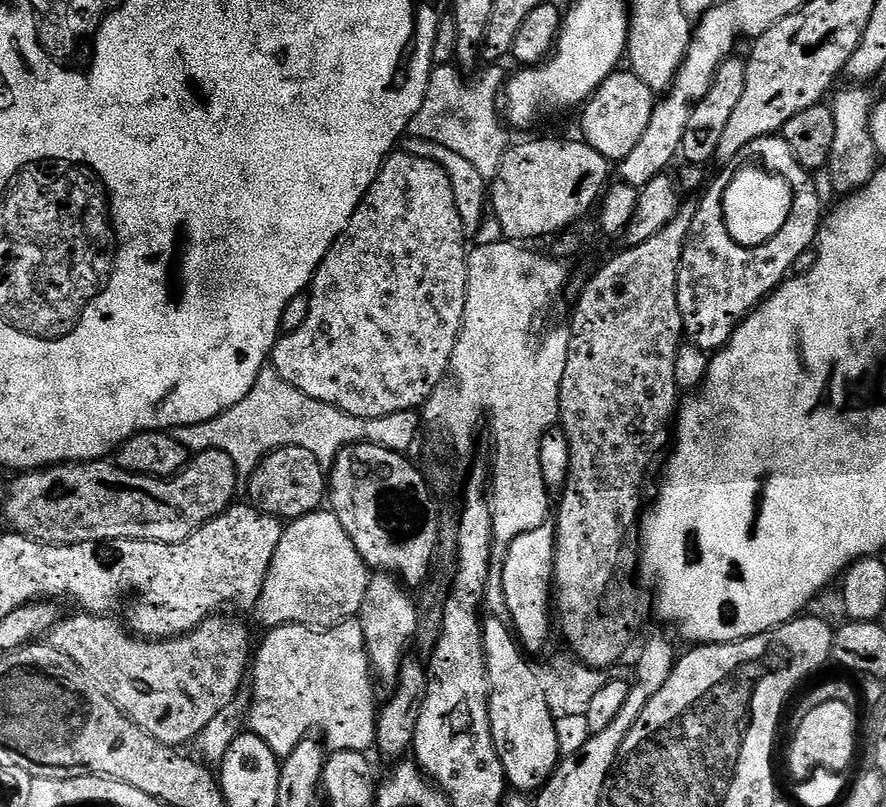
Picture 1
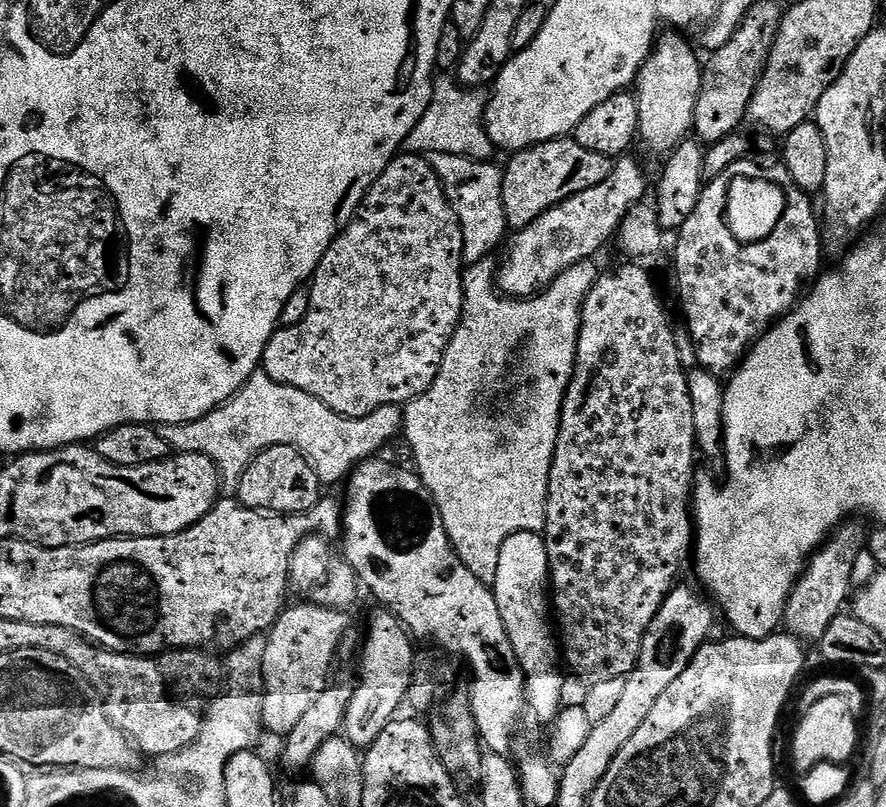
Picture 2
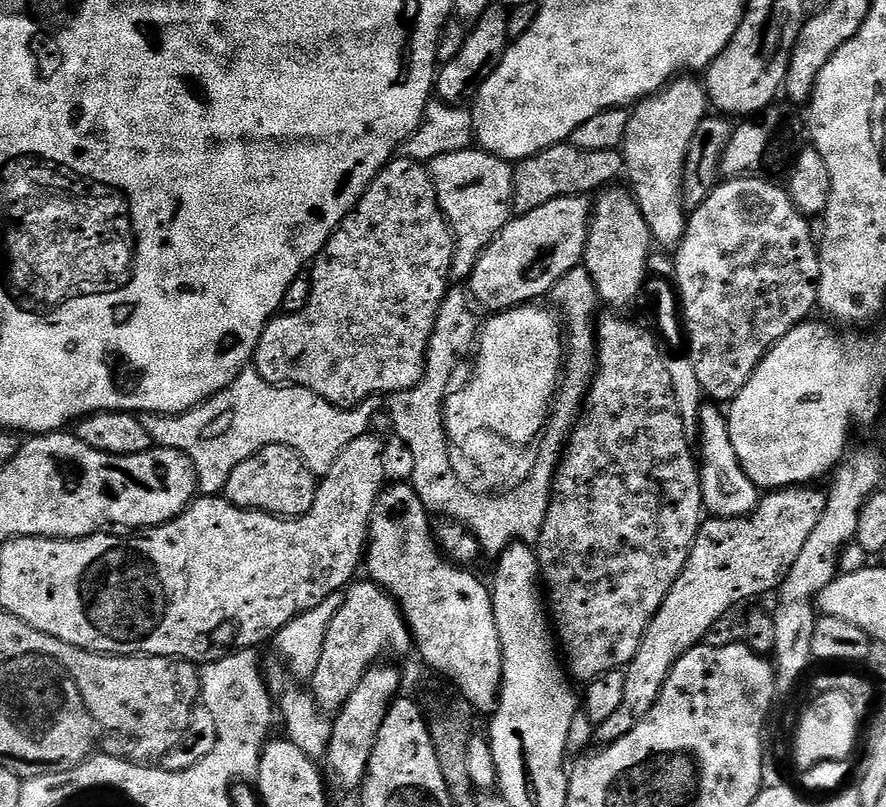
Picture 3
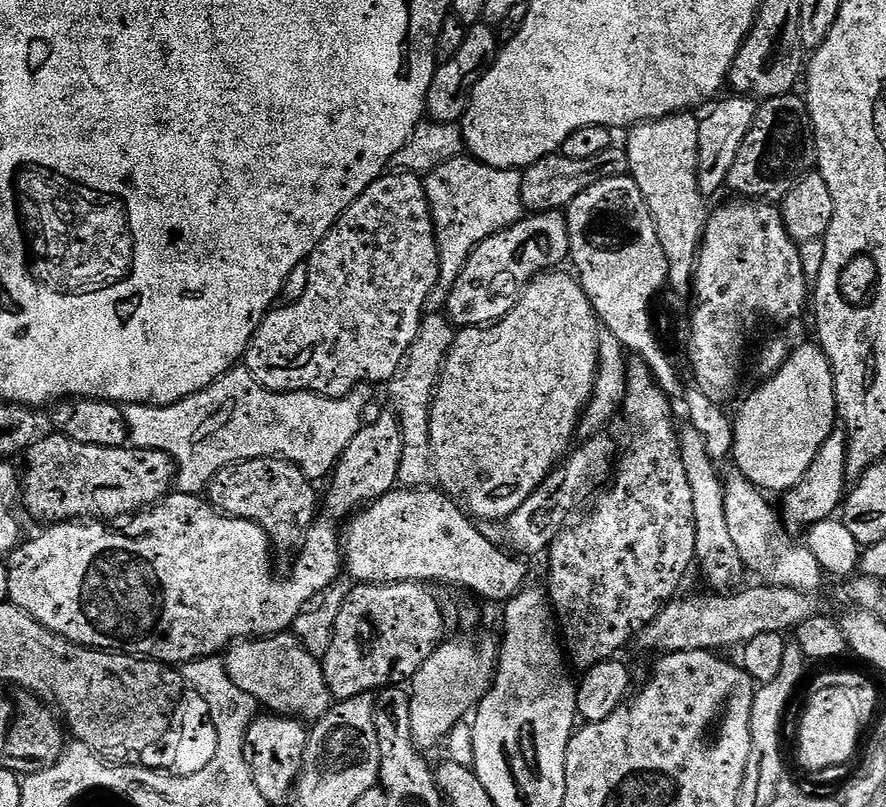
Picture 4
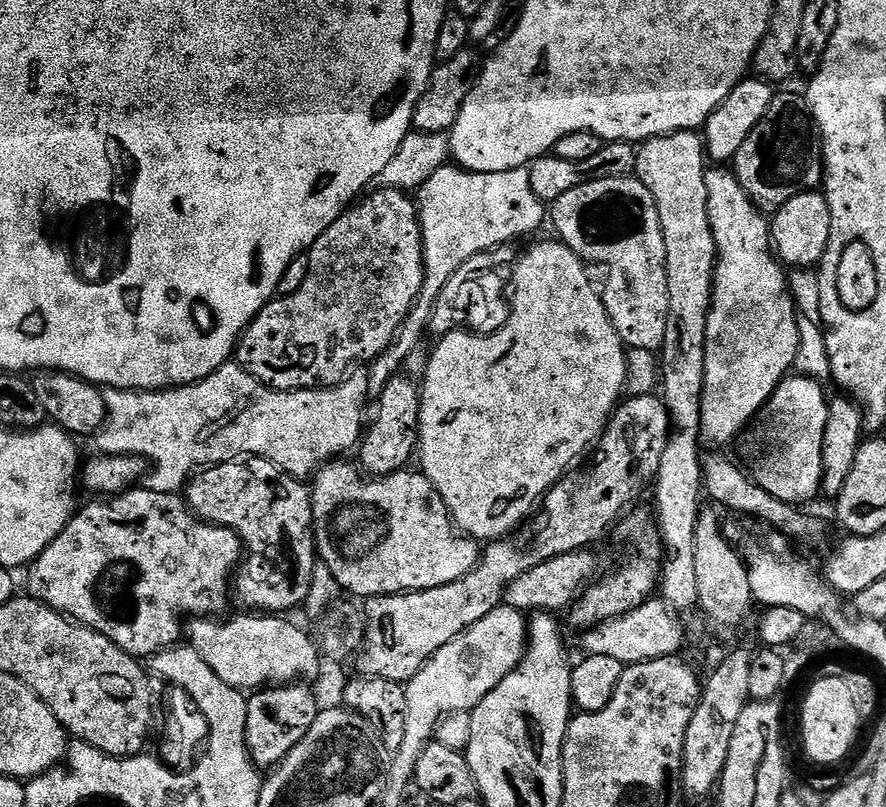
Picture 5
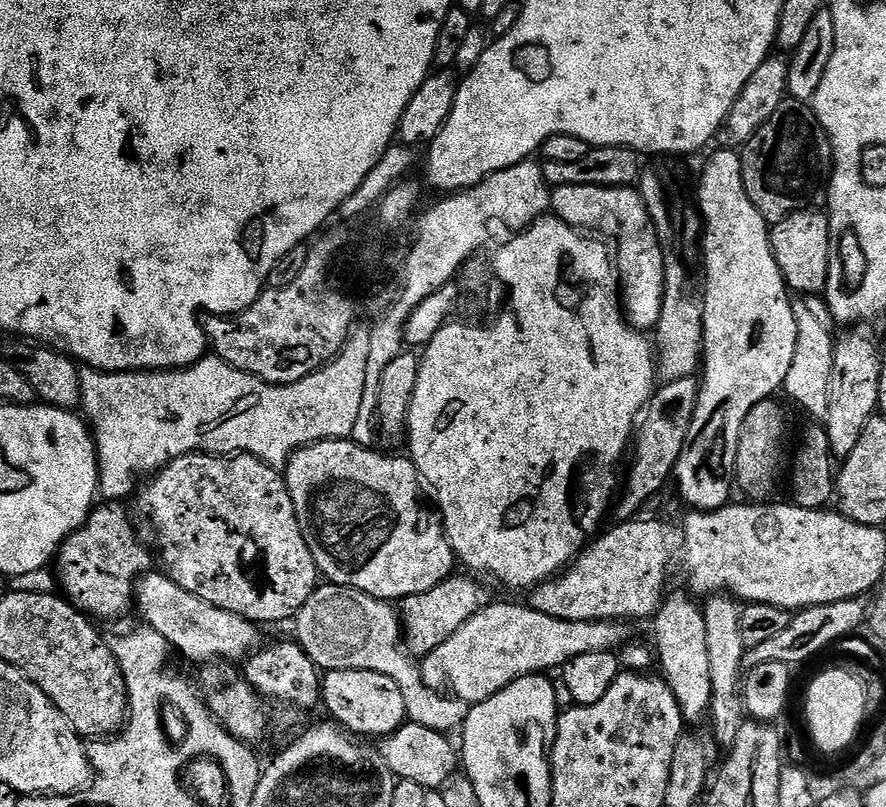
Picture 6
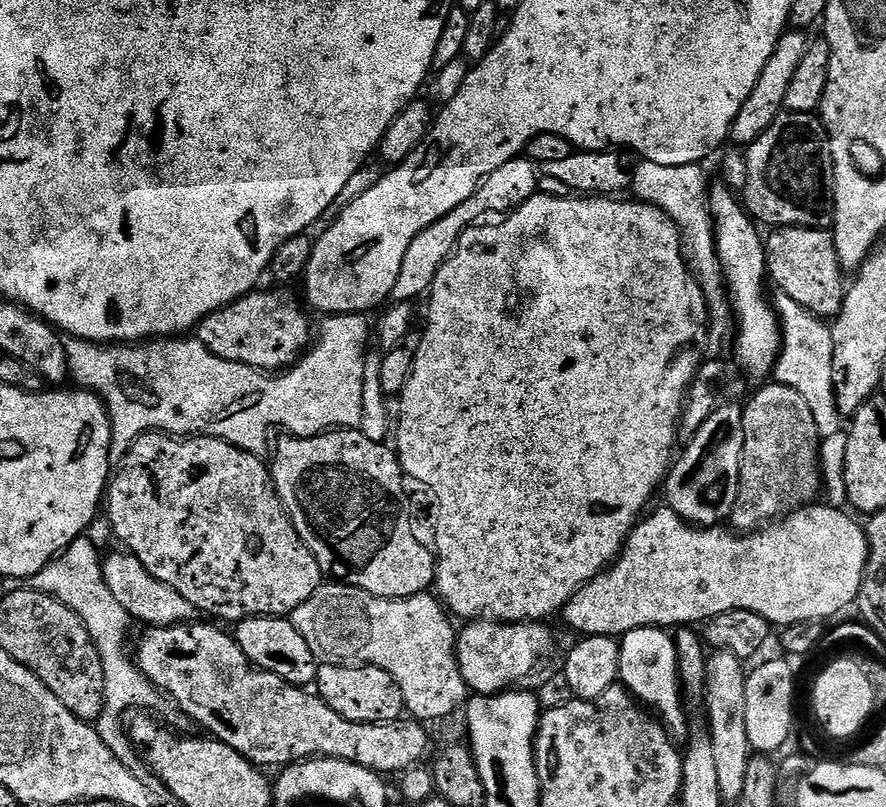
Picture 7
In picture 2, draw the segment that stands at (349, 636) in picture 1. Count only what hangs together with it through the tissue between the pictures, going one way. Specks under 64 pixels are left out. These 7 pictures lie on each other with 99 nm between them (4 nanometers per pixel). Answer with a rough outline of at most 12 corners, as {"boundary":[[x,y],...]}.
{"boundary":[[300,602],[269,629],[261,720],[287,737],[350,626]]}

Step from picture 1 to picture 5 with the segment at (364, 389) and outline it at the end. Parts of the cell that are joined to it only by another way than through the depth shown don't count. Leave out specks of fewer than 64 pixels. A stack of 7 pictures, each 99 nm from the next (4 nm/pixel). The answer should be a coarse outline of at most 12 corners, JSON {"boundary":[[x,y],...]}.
{"boundary":[[377,187],[241,332],[281,392],[392,345],[424,285],[415,199]]}

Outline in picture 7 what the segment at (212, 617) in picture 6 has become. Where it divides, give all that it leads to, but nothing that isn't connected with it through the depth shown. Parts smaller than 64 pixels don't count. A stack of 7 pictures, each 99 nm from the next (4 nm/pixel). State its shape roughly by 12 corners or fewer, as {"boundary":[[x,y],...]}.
{"boundary":[[123,551],[103,557],[110,594],[141,625],[197,619],[196,607]]}

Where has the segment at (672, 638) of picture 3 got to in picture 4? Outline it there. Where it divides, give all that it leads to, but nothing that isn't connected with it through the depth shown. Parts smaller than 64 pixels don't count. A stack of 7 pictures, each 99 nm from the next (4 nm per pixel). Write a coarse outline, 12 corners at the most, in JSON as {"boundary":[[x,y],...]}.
{"boundary":[[844,429],[818,446],[787,489],[785,529],[807,530],[841,511],[850,478]]}

